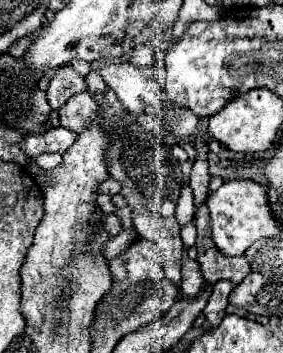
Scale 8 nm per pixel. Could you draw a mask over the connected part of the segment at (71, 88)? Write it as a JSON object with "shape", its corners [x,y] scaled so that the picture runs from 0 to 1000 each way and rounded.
{"shape":[[[219,187],[219,193],[198,198],[191,221],[177,227],[163,278],[170,278],[170,295],[191,312],[205,312],[240,289],[240,278],[254,278],[254,272],[269,272],[269,266],[283,266],[297,255],[304,255],[297,215],[283,215],[247,187]]]}

